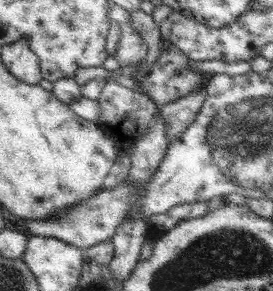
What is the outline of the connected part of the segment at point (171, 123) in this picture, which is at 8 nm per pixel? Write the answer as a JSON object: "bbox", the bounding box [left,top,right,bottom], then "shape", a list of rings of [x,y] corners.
{"bbox":[160,89,207,142],"shape":[[[207,89],[193,91],[192,94],[160,106],[161,114],[167,121],[169,142],[178,139],[198,117],[207,98]]]}

